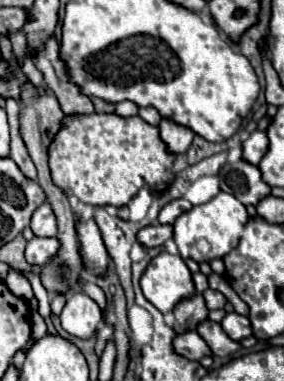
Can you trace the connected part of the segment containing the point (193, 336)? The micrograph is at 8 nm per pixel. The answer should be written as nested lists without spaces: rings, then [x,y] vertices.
[[[187,331],[187,333],[177,333],[173,337],[173,349],[177,355],[189,359],[189,361],[199,361],[205,355],[211,355],[211,349],[207,343],[199,337],[197,331]]]

